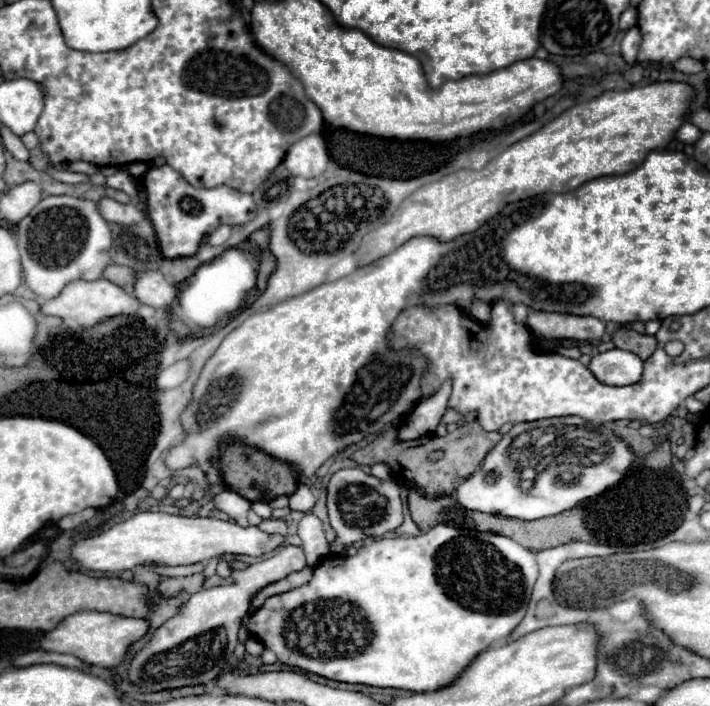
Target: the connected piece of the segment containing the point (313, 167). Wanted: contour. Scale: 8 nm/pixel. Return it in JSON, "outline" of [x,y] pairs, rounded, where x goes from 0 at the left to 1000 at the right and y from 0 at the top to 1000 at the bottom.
{"outline":[[[434,191],[423,200],[417,200],[403,222],[400,234],[414,251],[451,251],[462,234],[465,222],[459,214],[459,203],[451,191]]]}

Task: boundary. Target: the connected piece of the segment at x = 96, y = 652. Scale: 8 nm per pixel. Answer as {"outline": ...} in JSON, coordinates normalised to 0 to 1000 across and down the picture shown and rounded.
{"outline":[[[113,865],[96,871],[76,888],[73,894],[56,902],[59,922],[79,922],[79,925],[99,925],[118,939],[138,942],[138,945],[163,945],[172,939],[180,916],[192,911],[208,894],[206,877],[183,877],[158,868],[138,868],[138,865]]]}

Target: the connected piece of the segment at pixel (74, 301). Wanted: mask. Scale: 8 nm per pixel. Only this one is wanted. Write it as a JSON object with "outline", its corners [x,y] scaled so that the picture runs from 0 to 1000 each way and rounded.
{"outline":[[[135,395],[135,398],[99,398],[87,415],[76,424],[56,426],[56,443],[62,446],[79,446],[79,449],[101,449],[115,463],[132,463],[141,458],[141,452],[152,452],[158,446],[186,446],[194,438],[194,424],[180,418],[166,404],[155,401],[152,395]]]}

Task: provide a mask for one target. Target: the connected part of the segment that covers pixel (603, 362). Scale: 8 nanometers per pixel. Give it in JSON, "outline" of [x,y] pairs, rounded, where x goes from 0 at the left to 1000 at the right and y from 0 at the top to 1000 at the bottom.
{"outline":[[[856,494],[834,506],[828,520],[839,537],[856,545],[896,542],[904,531],[904,508],[879,494]]]}

